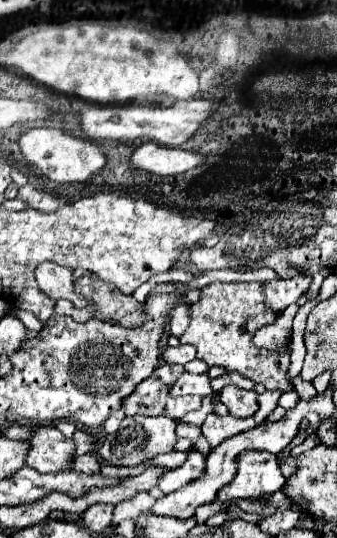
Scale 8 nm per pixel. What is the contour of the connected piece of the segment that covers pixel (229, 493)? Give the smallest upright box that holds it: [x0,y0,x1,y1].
[219,453,285,501]

